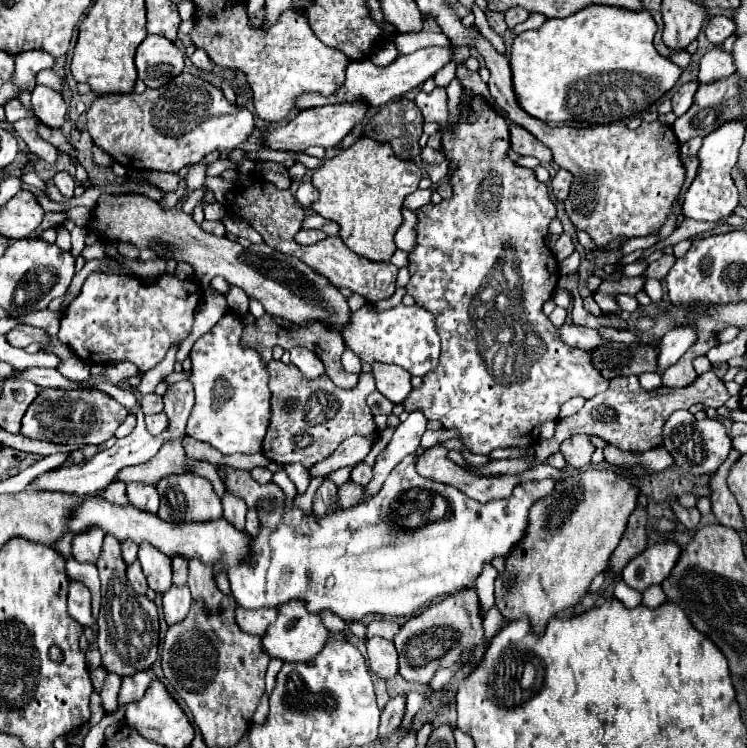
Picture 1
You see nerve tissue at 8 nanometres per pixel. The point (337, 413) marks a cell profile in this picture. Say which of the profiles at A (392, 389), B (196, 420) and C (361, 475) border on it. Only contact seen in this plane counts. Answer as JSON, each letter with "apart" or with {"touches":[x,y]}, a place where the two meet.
{"A":{"touches":[374,380]},"B":{"touches":[270,407]},"C":"apart"}

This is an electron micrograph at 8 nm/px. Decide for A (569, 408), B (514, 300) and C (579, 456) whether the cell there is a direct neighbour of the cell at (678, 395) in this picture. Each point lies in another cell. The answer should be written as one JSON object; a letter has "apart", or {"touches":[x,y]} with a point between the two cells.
{"A":{"touches":[575,412]},"B":{"touches":[599,393]},"C":{"touches":[570,437]}}

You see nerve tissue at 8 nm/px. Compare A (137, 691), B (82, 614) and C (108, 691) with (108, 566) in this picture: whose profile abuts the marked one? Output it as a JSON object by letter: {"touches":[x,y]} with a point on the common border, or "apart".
{"A":{"touches":[136,673]},"B":{"touches":[97,627]},"C":{"touches":[115,673]}}

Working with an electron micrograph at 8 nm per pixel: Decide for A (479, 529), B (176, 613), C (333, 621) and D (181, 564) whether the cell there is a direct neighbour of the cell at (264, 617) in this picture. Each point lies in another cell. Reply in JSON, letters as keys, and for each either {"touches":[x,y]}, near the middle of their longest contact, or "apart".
{"A":{"touches":[257,608]},"B":"apart","C":"apart","D":"apart"}

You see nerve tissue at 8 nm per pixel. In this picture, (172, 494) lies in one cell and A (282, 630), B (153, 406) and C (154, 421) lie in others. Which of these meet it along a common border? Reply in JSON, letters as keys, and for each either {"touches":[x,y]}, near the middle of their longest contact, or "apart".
{"A":"apart","B":"apart","C":"apart"}

